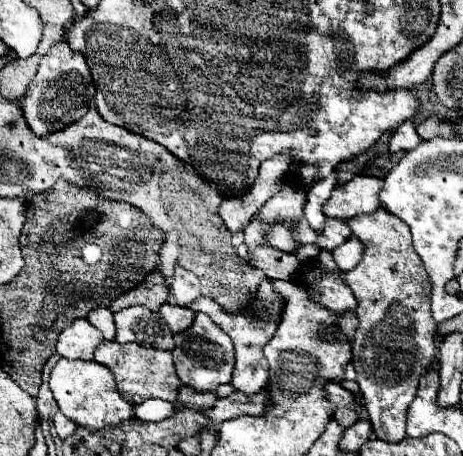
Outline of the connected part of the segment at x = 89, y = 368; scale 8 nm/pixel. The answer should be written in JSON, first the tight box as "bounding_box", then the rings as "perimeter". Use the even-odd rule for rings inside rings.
{"bounding_box":[50,358,134,430],"perimeter":[[[60,358],[58,364],[52,368],[50,374],[50,390],[54,394],[54,400],[60,406],[60,412],[76,422],[78,426],[86,426],[90,430],[104,430],[106,426],[114,428],[120,422],[134,416],[134,406],[122,400],[122,396],[116,390],[114,374],[98,362],[84,362],[84,360],[68,360]]]}

